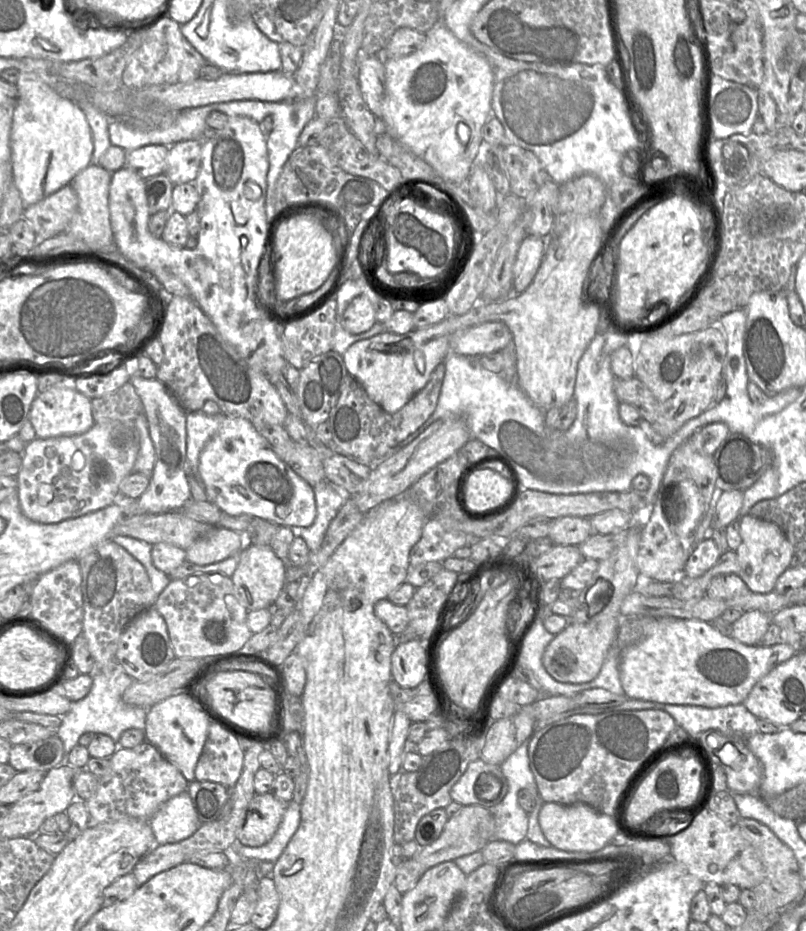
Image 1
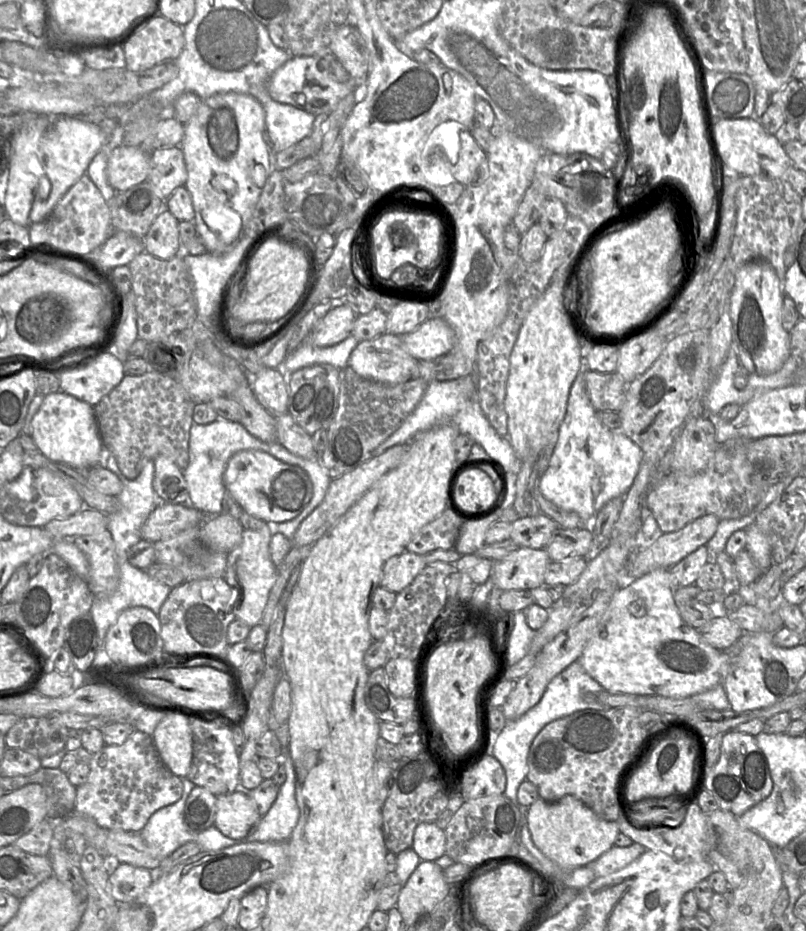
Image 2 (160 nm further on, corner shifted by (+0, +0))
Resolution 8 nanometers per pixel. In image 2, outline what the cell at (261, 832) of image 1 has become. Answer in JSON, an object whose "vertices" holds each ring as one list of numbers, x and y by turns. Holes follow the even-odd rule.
{"vertices":[[241,788,217,796,214,826,228,838,244,840,261,817,255,802]]}

